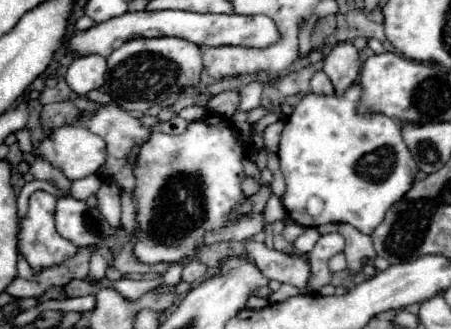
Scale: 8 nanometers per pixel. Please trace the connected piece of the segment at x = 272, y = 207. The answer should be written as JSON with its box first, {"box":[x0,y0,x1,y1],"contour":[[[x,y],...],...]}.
{"box":[263,195,285,225],"contour":[[[271,195],[267,205],[265,205],[265,211],[263,211],[263,223],[271,225],[271,223],[281,221],[281,219],[285,219],[285,207],[277,195]]]}

